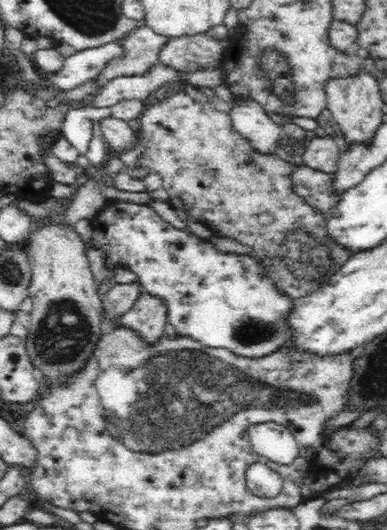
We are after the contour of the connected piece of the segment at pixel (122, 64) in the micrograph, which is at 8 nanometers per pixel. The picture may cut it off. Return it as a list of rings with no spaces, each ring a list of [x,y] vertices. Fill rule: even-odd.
[[[143,24],[120,40],[125,47],[125,58],[109,62],[101,74],[95,78],[99,86],[107,81],[124,76],[147,74],[159,63],[159,54],[171,37],[157,34],[152,28]]]

